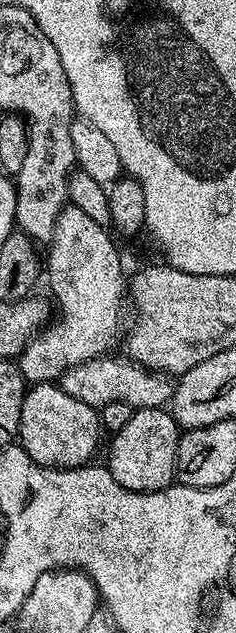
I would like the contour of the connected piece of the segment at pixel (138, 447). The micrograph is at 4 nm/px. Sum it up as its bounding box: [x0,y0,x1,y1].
[107,409,182,492]

